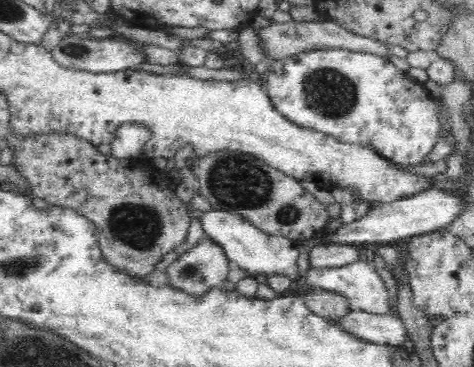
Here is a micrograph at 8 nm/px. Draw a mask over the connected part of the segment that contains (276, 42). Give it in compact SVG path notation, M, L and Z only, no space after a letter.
M291 20L284 23L274 23L255 31L255 34L264 44L265 58L271 57L274 60L292 56L299 52L306 52L314 49L333 49L343 48L354 52L365 52L377 54L380 57L388 59L392 56L392 50L382 44L381 41L374 38L358 36L353 32L348 32L344 27L334 23L334 21L314 20L314 22Z

